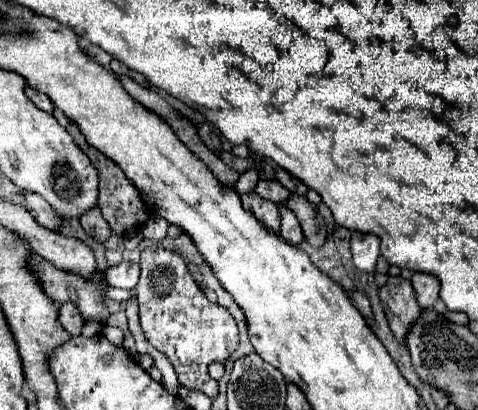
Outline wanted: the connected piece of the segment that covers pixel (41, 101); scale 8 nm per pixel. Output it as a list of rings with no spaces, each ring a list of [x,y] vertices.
[[[26,86],[26,94],[28,94],[28,98],[40,108],[40,110],[46,110],[46,112],[52,112],[52,108],[54,108],[54,104],[50,102],[50,98],[46,96],[46,94],[42,94],[42,92],[38,92],[38,90],[34,90],[32,86]]]

